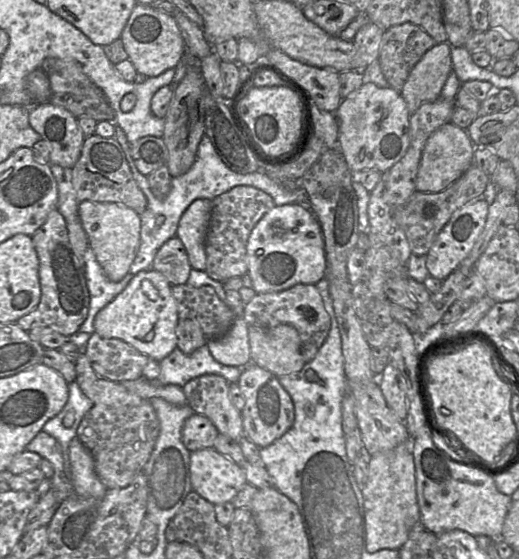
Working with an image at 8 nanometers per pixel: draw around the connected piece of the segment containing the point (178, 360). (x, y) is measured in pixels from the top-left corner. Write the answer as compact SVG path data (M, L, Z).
M206 345L191 354L184 354L177 347L160 361L160 375L157 380L163 385L183 387L188 381L201 375L217 374L231 384L238 382L242 370L217 362Z

